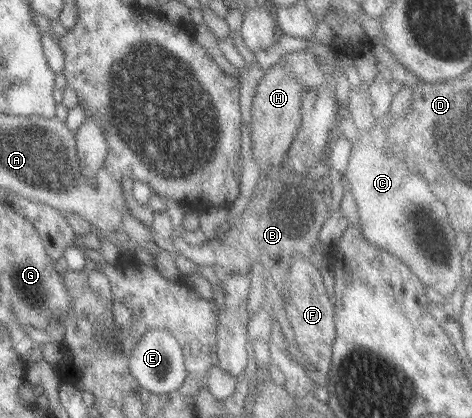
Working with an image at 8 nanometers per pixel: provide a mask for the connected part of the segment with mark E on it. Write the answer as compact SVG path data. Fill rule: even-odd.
M150 329L141 336L136 345L124 357L129 375L137 385L154 394L156 397L176 392L180 383L184 380L184 363L182 351L170 332L160 329Z

